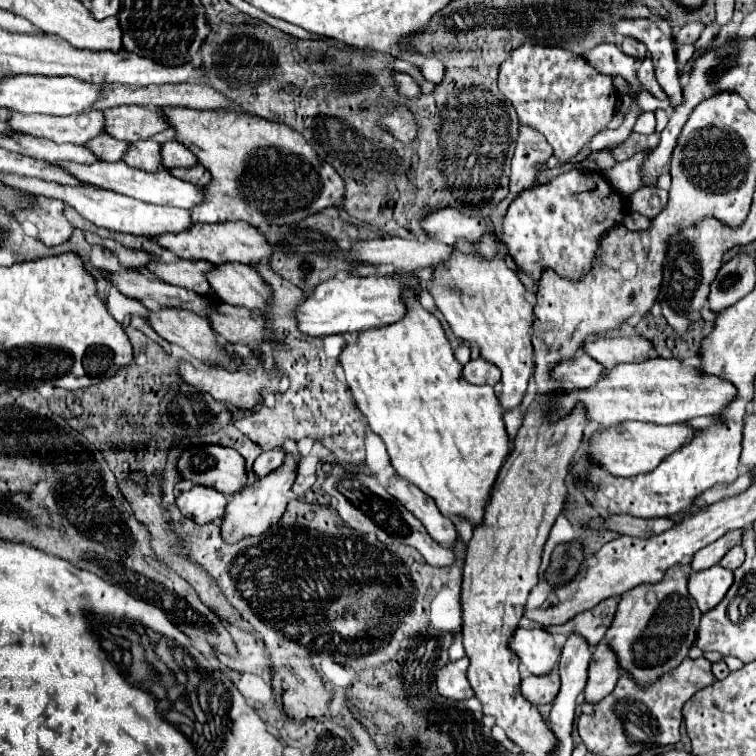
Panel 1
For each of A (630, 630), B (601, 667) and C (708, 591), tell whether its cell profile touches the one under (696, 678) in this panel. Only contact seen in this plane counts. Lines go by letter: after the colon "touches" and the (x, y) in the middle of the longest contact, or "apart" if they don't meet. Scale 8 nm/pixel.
A: touches (656, 681)
B: touches (617, 680)
C: apart

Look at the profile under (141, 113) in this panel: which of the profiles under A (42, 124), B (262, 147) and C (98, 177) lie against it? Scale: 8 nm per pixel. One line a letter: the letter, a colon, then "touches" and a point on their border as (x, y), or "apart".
A: touches (104, 121)
B: touches (171, 123)
C: apart

